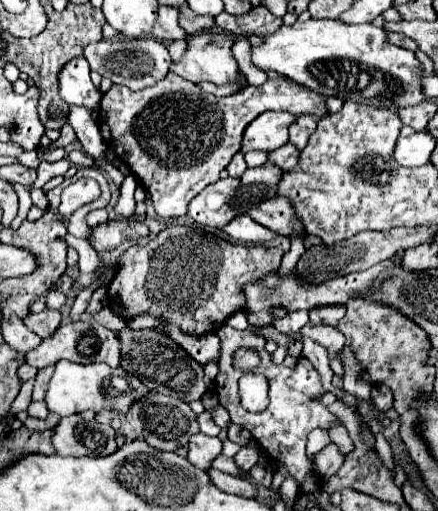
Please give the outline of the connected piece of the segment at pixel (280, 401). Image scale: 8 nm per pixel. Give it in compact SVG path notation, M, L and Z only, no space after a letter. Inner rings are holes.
M224 325L224 327L218 329L218 337L220 337L220 343L222 343L222 351L220 351L220 363L218 363L220 373L214 379L214 389L216 389L220 405L226 407L226 411L230 413L232 423L250 429L252 435L262 443L262 447L272 455L272 459L282 461L286 465L290 475L298 479L300 493L316 491L322 485L322 479L320 479L316 467L306 457L308 433L312 429L316 429L316 427L330 427L330 423L334 421L334 415L324 405L320 405L316 401L316 397L324 393L318 371L312 367L312 363L308 367L300 365L300 361L306 361L306 359L292 357L292 355L286 355L286 359L280 365L276 365L272 361L272 353L268 353L264 349L266 339L254 335L252 331L238 331L238 329L230 327L230 325ZM238 347L254 347L254 349L258 349L258 353L262 357L258 373L262 373L270 383L270 405L268 405L268 409L264 413L248 413L240 405L238 381L240 381L240 377L244 373L236 371L232 367L232 355L234 355L234 351ZM298 365L300 365L300 369L298 369Z

